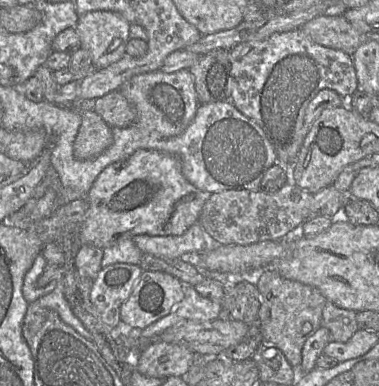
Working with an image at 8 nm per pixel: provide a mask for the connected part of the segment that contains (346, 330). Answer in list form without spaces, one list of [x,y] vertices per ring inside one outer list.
[[[326,301],[321,327],[330,331],[331,341],[346,342],[359,330],[356,316],[356,311],[343,309]]]

